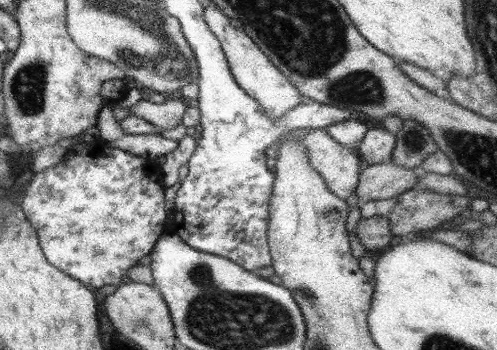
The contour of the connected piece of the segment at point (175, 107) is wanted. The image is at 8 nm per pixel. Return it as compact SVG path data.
M166 96L162 103L151 103L141 99L135 105L128 107L128 113L147 121L153 127L174 129L178 123L181 123L186 108L180 100L172 100Z

